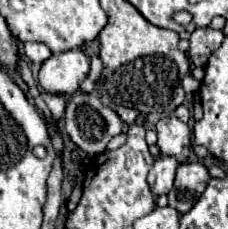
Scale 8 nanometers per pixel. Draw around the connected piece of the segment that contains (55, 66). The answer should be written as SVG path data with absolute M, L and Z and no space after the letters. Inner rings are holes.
M70 49L46 59L38 81L48 93L72 95L80 89L90 70L90 57L82 49Z

